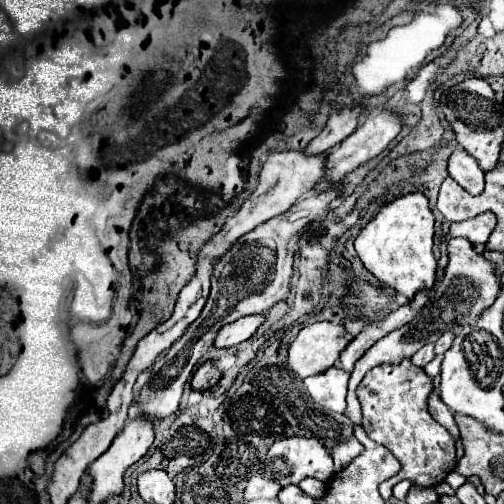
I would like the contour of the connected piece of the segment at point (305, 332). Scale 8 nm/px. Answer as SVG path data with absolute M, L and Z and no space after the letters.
M316 322L300 330L288 350L288 364L300 376L308 378L332 368L342 350L352 342L352 334L342 324Z

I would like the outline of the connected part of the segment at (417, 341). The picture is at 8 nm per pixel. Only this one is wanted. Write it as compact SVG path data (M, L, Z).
M450 238L448 240L448 266L444 268L440 284L436 286L436 290L432 292L430 300L424 304L420 314L412 322L402 326L400 330L394 330L392 334L384 336L380 342L376 342L376 346L372 346L372 350L368 350L368 354L364 354L364 358L360 358L360 362L356 362L348 383L346 398L348 406L344 412L353 426L362 423L361 404L356 395L356 388L368 370L380 364L396 364L402 358L410 358L428 342L436 342L442 330L452 330L456 324L466 324L468 320L472 322L474 318L482 314L484 308L494 304L494 300L500 294L498 284L500 284L500 278L496 274L496 264L492 260L476 252L474 244L468 238Z

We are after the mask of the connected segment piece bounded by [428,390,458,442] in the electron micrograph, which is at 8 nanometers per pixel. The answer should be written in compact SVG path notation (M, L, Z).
M436 390L432 392L428 406L430 406L430 414L434 416L434 420L436 420L438 424L442 424L442 426L452 434L454 442L458 442L458 426L456 426L456 420L454 420L454 414L448 410L448 406L444 406L444 404L440 402Z

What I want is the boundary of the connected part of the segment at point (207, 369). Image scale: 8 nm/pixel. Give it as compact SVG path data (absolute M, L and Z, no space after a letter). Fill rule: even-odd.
M208 360L208 362L204 362L196 370L196 376L192 378L192 388L194 390L208 390L214 384L218 384L220 378L222 378L222 372L216 368L216 362L214 360Z

